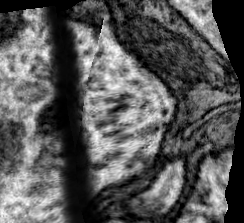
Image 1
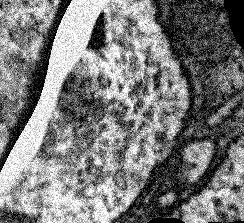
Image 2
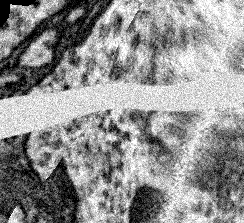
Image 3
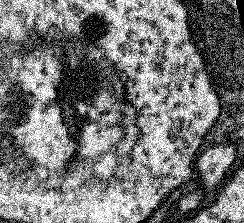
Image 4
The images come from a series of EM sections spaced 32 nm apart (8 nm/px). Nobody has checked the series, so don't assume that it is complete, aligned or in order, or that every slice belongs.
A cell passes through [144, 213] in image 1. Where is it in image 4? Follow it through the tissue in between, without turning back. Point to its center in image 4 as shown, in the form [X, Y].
[212, 165]

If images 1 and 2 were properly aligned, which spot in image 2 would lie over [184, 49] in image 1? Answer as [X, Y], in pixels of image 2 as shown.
[222, 25]

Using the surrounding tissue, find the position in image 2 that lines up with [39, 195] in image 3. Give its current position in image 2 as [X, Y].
[202, 6]

